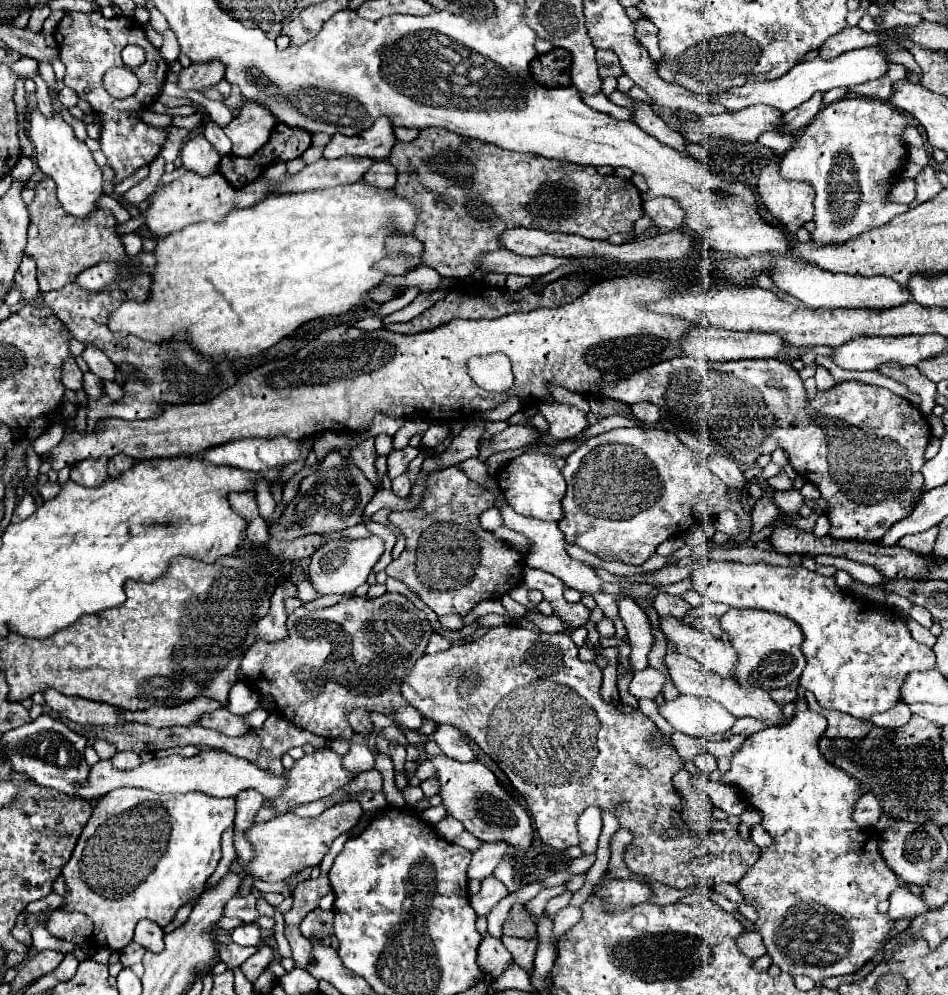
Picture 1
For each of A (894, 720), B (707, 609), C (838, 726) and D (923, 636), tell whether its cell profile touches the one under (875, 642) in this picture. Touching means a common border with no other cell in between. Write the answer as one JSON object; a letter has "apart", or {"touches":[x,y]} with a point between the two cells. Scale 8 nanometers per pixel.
{"A":{"touches":[884,710]},"B":{"touches":[718,602]},"C":{"touches":[835,709]},"D":{"touches":[913,636]}}

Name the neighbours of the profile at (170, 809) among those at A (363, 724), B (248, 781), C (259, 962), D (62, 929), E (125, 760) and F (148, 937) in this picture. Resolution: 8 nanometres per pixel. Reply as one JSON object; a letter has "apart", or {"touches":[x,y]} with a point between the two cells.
{"A":"apart","B":{"touches":[167,792]},"C":"apart","D":{"touches":[85,915]},"E":"apart","F":{"touches":[150,920]}}

